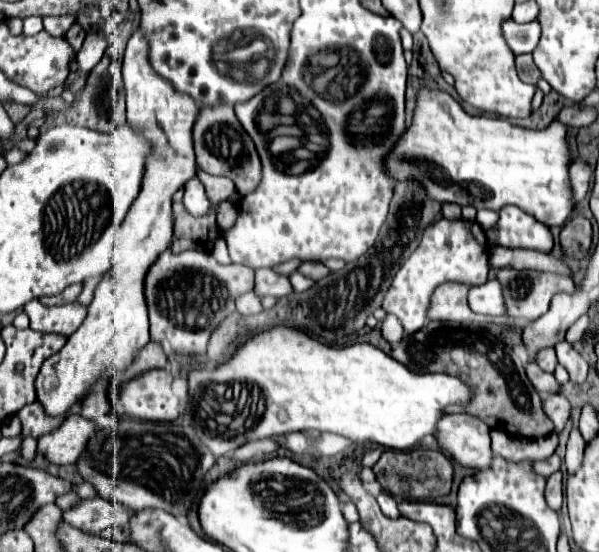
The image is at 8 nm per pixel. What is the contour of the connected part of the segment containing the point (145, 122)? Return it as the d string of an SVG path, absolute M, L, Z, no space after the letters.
M137 30L125 52L123 60L123 80L125 80L125 92L127 92L127 120L131 122L131 128L139 132L141 136L147 138L151 144L151 152L147 154L145 160L145 170L143 170L143 188L139 190L139 196L131 204L117 236L115 236L115 246L113 246L113 266L111 270L101 278L93 292L93 300L87 306L87 318L83 324L67 338L65 346L45 360L39 376L37 376L37 400L43 402L43 408L47 410L49 416L59 416L65 414L75 402L79 402L87 390L93 386L93 382L105 372L117 372L129 366L129 362L135 358L135 354L149 342L149 318L147 318L147 302L145 302L145 276L151 268L151 264L163 254L173 238L173 214L171 214L171 196L197 172L195 164L195 152L193 152L193 140L191 140L191 128L197 118L197 104L187 98L187 94L175 94L155 70L151 70L151 64L147 62L147 42Z

